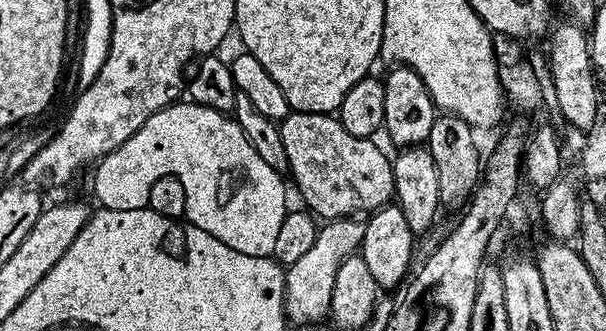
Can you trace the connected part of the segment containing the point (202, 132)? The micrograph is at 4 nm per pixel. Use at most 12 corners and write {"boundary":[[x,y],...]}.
{"boundary":[[166,105],[94,166],[98,204],[185,217],[271,256],[284,178],[228,114]]}

